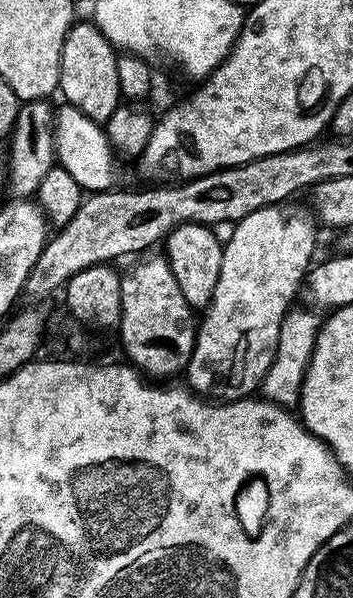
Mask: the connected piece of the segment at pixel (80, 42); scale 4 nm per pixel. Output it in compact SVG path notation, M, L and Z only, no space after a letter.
M76 22L71 25L69 34L65 34L65 46L61 46L61 70L59 71L58 91L63 92L62 99L72 104L85 118L89 118L94 124L106 125L109 118L113 118L113 110L117 110L121 103L117 76L117 50L101 34L101 30L94 22Z

